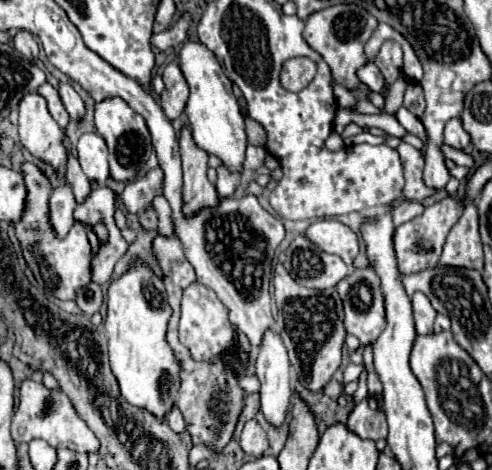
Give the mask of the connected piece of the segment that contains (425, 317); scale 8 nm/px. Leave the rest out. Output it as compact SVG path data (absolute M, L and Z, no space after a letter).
M416 292L412 296L412 308L414 308L414 322L416 322L416 332L418 334L428 334L432 332L432 324L436 318L436 310L432 308L428 296L422 292Z

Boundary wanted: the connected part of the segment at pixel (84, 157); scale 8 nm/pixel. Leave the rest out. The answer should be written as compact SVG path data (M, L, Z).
M82 134L76 144L76 156L92 182L104 182L108 178L108 148L100 134Z

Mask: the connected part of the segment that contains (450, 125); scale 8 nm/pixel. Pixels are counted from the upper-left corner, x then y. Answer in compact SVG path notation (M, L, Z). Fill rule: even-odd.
M450 118L446 122L446 126L444 126L444 142L450 144L452 148L458 148L458 150L462 150L462 148L466 148L470 144L470 136L464 130L460 118Z

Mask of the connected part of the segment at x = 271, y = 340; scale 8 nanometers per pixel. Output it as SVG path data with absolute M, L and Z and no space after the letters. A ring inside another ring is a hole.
M276 330L264 334L264 344L256 358L256 376L260 380L260 408L266 420L280 428L292 398L290 388L290 360Z

